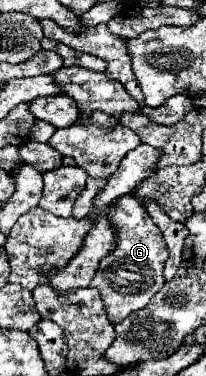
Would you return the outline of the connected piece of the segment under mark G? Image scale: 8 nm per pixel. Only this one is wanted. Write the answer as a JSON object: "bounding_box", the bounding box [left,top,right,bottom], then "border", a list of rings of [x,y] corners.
{"bounding_box":[89,195,167,323],"border":[[[133,195],[119,197],[109,211],[109,223],[115,231],[117,245],[115,249],[99,263],[99,269],[89,287],[97,287],[101,299],[105,303],[105,311],[111,323],[123,321],[129,313],[143,309],[149,299],[163,287],[163,267],[167,261],[167,247],[159,227],[147,215],[141,201],[133,199]]]}

